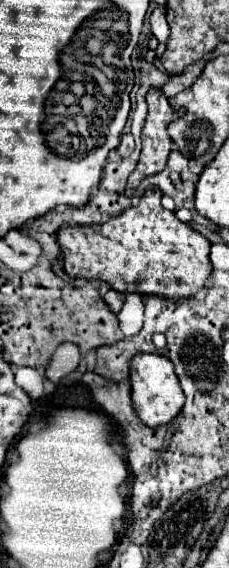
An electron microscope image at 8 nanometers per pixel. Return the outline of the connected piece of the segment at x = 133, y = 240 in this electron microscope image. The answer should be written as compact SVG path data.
M149 187L137 207L129 207L117 217L109 219L101 225L69 225L59 229L57 241L63 255L63 267L69 277L85 277L85 279L101 279L107 281L115 291L123 293L139 293L139 295L159 295L167 299L193 297L199 289L207 285L207 279L213 271L209 261L211 243L187 223L179 221L173 211L161 205L161 191L157 187Z

